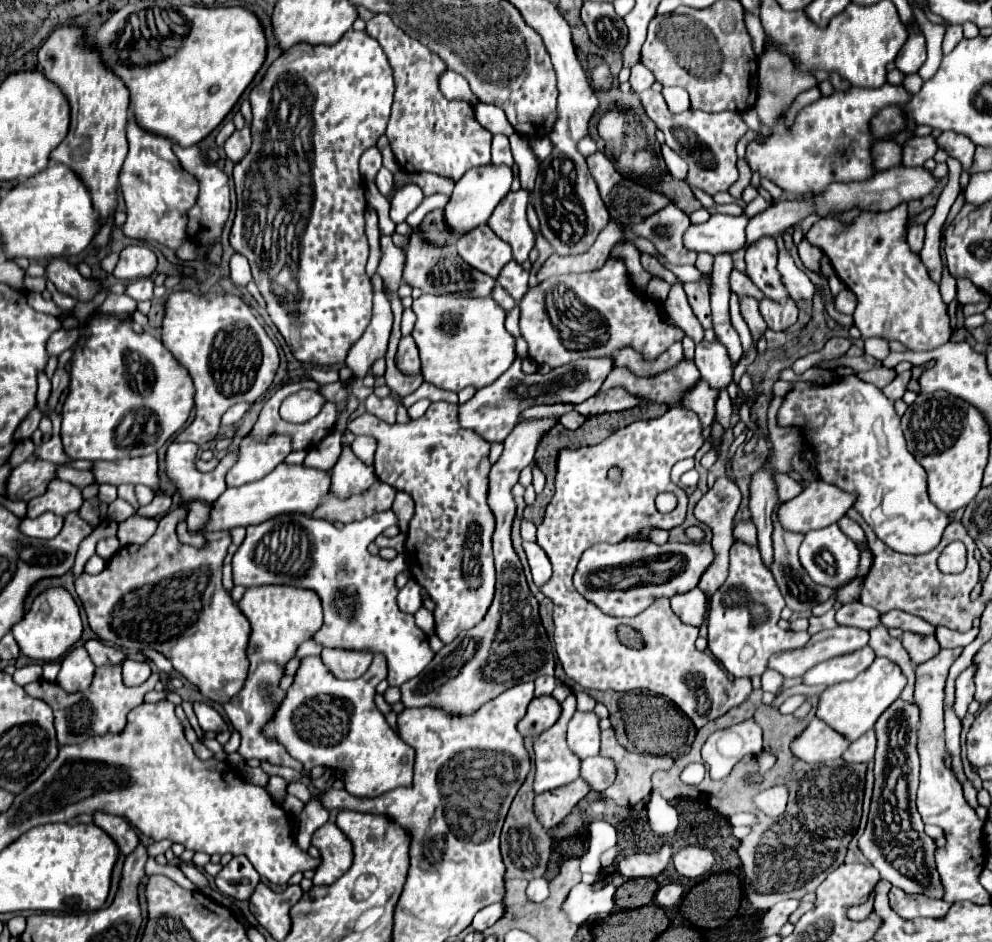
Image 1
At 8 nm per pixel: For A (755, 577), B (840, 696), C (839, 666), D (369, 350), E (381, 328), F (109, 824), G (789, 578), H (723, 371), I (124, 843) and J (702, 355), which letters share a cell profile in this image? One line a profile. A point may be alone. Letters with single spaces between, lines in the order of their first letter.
A
B
C
D E
F I
G
H J

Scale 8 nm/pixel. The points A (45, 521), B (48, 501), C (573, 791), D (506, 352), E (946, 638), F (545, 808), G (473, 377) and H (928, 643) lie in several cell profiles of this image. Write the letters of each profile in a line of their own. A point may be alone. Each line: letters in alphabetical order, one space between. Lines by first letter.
A
B
C F
D G
E
H

